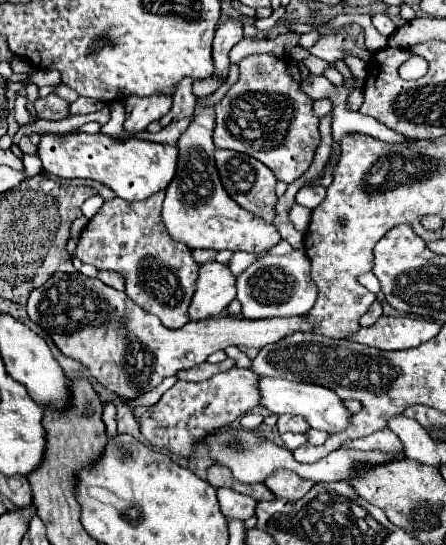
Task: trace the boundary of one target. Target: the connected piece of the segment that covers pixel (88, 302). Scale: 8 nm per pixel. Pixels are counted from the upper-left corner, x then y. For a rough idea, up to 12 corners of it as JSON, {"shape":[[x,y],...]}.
{"shape":[[82,273],[30,293],[28,317],[120,399],[230,345],[314,331],[306,315],[166,329]]}

